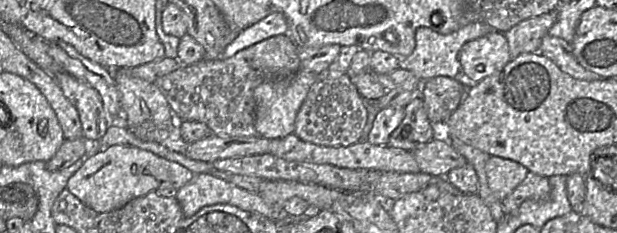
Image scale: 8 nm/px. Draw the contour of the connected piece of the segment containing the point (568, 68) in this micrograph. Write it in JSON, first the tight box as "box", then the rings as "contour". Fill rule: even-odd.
{"box":[539,34,601,80],"contour":[[[547,34],[539,53],[554,62],[561,71],[577,80],[600,80],[601,76],[582,67],[573,55],[571,43]]]}

